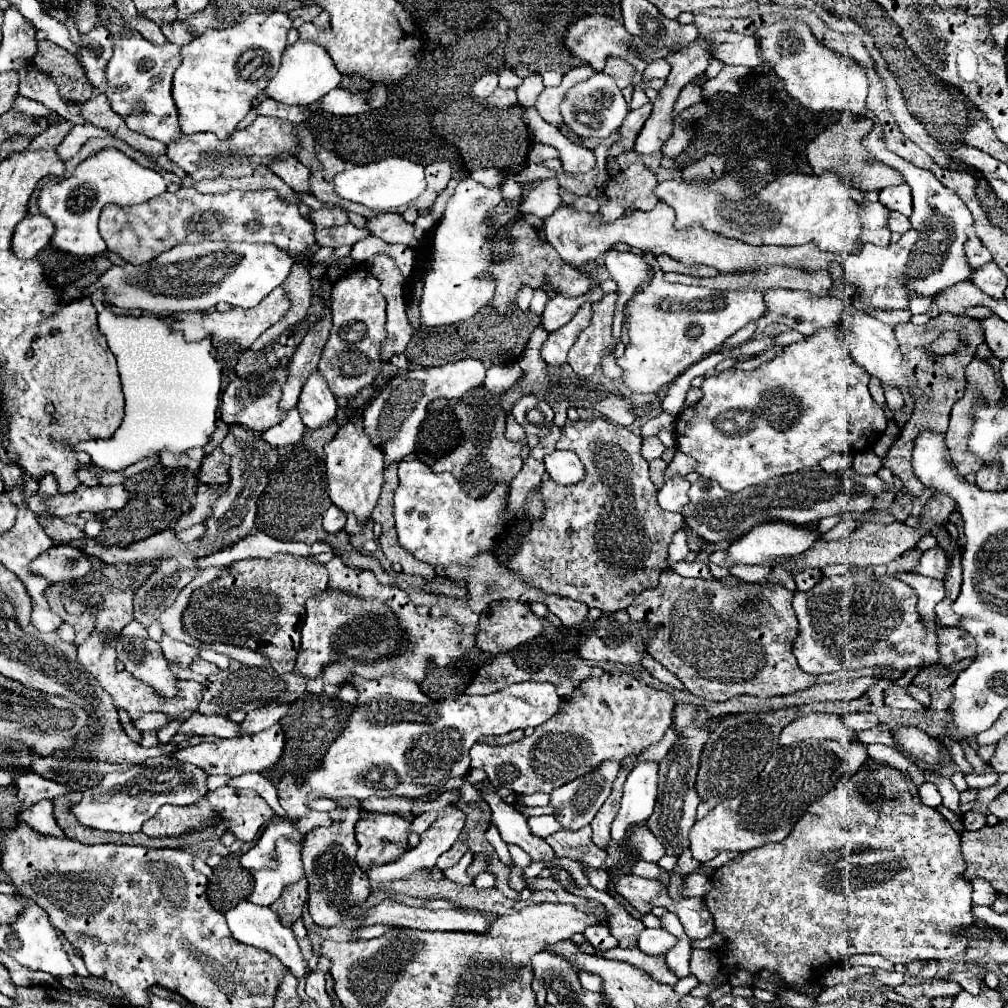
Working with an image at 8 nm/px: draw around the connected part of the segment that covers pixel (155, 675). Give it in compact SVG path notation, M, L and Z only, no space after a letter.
M131 622L125 626L125 630L117 638L117 654L119 654L119 660L125 664L125 670L129 674L133 674L137 680L149 684L161 698L171 700L171 698L175 698L175 694L179 694L179 688L177 688L179 678L177 678L177 674L171 672L171 662L163 656L159 642L149 638L147 628L143 624Z

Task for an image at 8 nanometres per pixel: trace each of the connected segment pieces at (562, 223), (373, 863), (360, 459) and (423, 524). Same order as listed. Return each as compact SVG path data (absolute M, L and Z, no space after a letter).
M659 202L649 212L637 212L627 218L619 218L611 224L599 224L597 214L583 214L577 210L571 210L571 206L559 206L553 216L545 220L545 236L547 242L559 252L559 256L573 266L577 272L587 274L587 264L595 260L603 250L613 248L617 242L625 242L631 248L639 250L651 250L653 254L667 254L671 258L677 258L685 264L707 264L715 266L719 272L741 272L753 264L765 264L765 266L791 266L801 270L827 270L831 260L843 262L841 256L821 252L817 246L751 246L735 238L725 238L723 234L713 234L699 224L691 226L689 230L677 230L675 228L675 210L667 206L665 202Z
M377 814L373 820L359 820L355 826L359 868L365 872L401 858L409 848L409 826L411 824L397 814Z
M351 418L345 426L339 428L335 438L325 446L325 464L329 480L329 498L345 514L353 514L361 524L365 524L379 500L383 488L383 454L379 448L371 446L361 420Z
M405 460L399 464L399 488L395 490L395 522L397 522L397 534L403 548L407 548L415 558L429 562L431 566L447 566L451 562L467 566L469 560L481 552L487 552L493 548L495 538L501 532L501 522L505 522L505 506L507 500L507 488L505 484L497 484L491 494L485 498L471 498L463 492L459 482L455 482L453 474L437 474L421 460Z

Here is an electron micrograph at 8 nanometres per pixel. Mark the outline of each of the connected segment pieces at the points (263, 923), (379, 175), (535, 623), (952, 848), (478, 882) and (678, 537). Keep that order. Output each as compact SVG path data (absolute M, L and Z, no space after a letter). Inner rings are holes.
M243 900L243 902L239 902L239 904L231 906L231 908L225 908L225 906L221 906L221 904L215 904L215 910L227 910L227 912L225 912L225 914L227 914L227 924L229 924L229 930L231 930L231 934L233 934L235 940L271 952L271 954L277 956L277 958L293 972L293 976L297 976L297 978L301 978L301 976L305 976L305 974L309 972L309 970L307 970L307 964L305 964L305 960L303 960L303 956L301 956L301 952L299 952L299 944L297 944L297 940L295 940L291 928L281 926L277 914L271 912L269 908L257 906L257 904L249 902L249 900Z
M391 156L391 158L383 158L381 162L375 162L375 164L353 166L349 170L339 172L333 178L333 186L335 186L335 192L345 200L359 202L377 212L391 212L401 206L407 206L425 190L425 174L423 174L421 164L415 164L407 158Z
M497 600L491 602L481 614L479 614L479 632L475 638L475 644L491 654L497 652L507 652L513 650L515 646L539 636L545 630L543 618L533 614L531 602L521 602L521 600Z
M883 764L879 770L869 772L867 768L861 768L851 778L841 780L835 786L835 790L831 790L821 800L817 800L815 804L807 808L803 818L793 826L791 834L781 844L767 844L761 848L755 848L751 852L745 852L739 860L733 860L721 866L713 874L711 892L707 892L703 900L709 912L713 914L717 932L721 932L727 938L727 944L719 950L721 971L724 974L728 974L733 968L745 968L753 974L759 970L771 970L771 972L779 972L787 986L795 986L801 982L815 983L815 978L823 975L827 968L843 964L847 962L847 958L855 954L881 954L895 964L907 964L913 960L947 960L951 956L961 954L967 948L965 930L969 928L969 924L975 922L975 916L971 914L973 888L971 888L971 882L963 876L963 872L965 872L965 860L959 848L959 834L935 808L929 808L921 802L917 786L909 782L909 778L903 772ZM831 866L835 868L835 872L829 872Z
M485 870L485 872L481 872L479 876L475 876L475 886L477 888L489 888L489 886L495 886L495 882L497 882L497 876L493 874L493 872L489 872L489 870Z
M679 530L675 536L673 536L673 542L669 546L669 558L673 562L679 562L683 558L687 558L691 554L689 550L689 542L687 542L687 534L683 530Z

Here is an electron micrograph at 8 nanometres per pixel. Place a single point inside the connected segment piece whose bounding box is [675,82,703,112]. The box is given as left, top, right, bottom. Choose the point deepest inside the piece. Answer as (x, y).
(691, 94)

